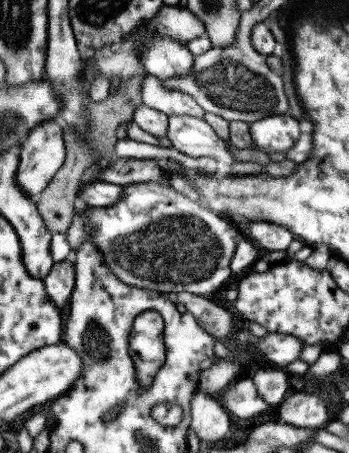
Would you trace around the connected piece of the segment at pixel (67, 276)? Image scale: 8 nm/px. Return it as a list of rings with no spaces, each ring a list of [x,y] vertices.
[[[72,257],[53,263],[49,273],[42,280],[44,291],[50,303],[57,310],[64,310],[74,287],[74,262]]]

